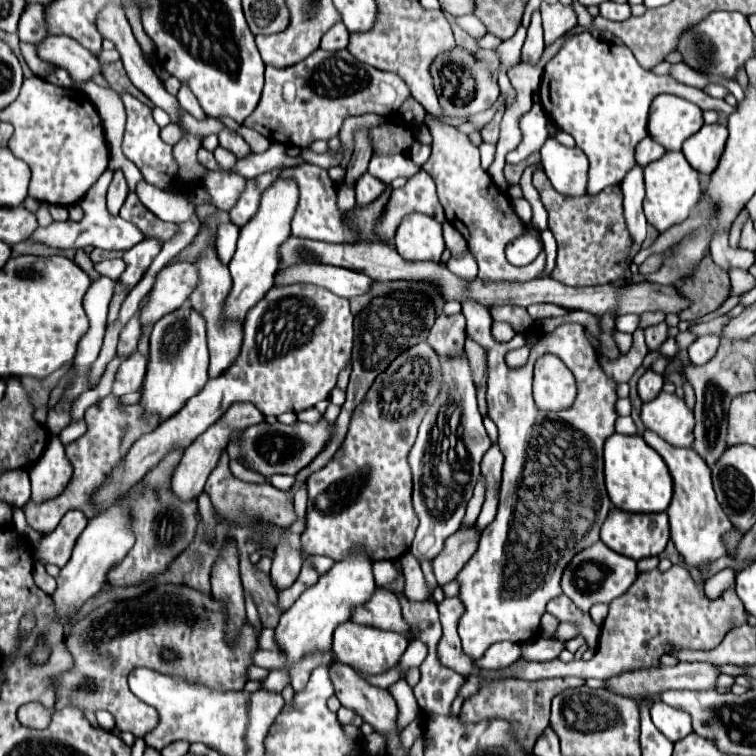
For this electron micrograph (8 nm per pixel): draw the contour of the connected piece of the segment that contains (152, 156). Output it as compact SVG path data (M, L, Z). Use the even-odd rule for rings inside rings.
M120 93L120 99L126 107L126 131L124 131L124 141L122 141L122 151L124 155L134 163L138 165L138 169L142 171L144 179L156 187L166 187L166 185L178 185L182 187L182 181L178 175L178 167L174 163L174 157L172 157L172 147L166 145L162 139L160 139L160 127L154 123L152 119L152 109L144 103L140 103L136 97L132 97L130 93Z

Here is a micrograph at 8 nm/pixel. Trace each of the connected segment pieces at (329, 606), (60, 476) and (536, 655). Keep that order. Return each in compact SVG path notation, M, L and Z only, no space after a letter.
M354 555L344 561L338 561L328 573L320 575L318 583L306 589L300 599L280 617L276 631L278 649L286 655L284 667L270 669L268 675L262 679L262 689L272 693L282 693L284 687L290 685L290 667L300 663L304 655L312 653L326 653L332 651L332 633L336 625L350 619L350 607L362 605L368 601L372 591L376 589L372 577L372 559L368 555Z
M54 435L42 453L42 457L34 463L30 481L32 481L32 499L44 501L48 497L56 497L66 481L72 477L72 465L64 455L64 445Z
M536 637L532 641L526 641L520 645L522 647L522 657L520 659L528 659L528 661L550 661L556 659L560 655L560 651L564 649L564 641L554 641L548 637Z

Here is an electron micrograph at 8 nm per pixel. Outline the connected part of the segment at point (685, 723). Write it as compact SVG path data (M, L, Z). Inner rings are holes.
M660 699L654 701L654 705L650 707L650 715L654 725L660 729L660 733L664 733L672 743L678 739L684 739L686 735L690 735L692 729L692 717L688 717L688 713L674 709L666 703L662 703Z

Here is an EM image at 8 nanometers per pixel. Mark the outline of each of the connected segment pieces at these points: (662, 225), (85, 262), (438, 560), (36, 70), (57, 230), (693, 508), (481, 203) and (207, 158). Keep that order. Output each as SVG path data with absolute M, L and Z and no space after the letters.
M668 151L656 163L644 167L644 181L646 181L646 199L644 199L644 213L650 225L654 225L660 233L670 229L672 225L682 223L690 211L696 207L700 197L704 195L700 189L700 179L696 169L692 169L682 153Z
M78 251L78 253L76 253L76 257L74 257L74 261L76 261L76 263L78 263L86 273L88 273L88 277L90 277L92 281L96 281L96 279L100 277L100 275L96 275L96 273L94 273L94 271L96 271L96 269L94 269L94 263L90 261L90 257L88 257L86 253L80 253L80 251Z
M474 527L466 531L458 531L444 543L444 549L438 553L438 557L432 559L434 577L440 587L450 583L460 569L466 565L466 561L476 553L478 549L478 533Z
M20 43L20 49L22 49L22 55L24 55L24 59L26 59L26 63L28 63L28 67L32 69L34 75L44 77L44 75L52 69L46 61L38 59L38 55L36 55L36 51L34 51L34 45L30 45L30 43Z
M105 171L96 185L86 193L86 197L80 201L80 207L84 209L84 219L82 221L64 221L64 223L52 223L48 227L38 227L32 235L30 241L34 243L42 243L48 247L56 247L56 249L82 249L86 245L92 247L100 247L100 249L132 249L132 245L140 243L144 239L144 233L140 233L140 229L136 229L136 225L120 219L120 217L112 217L108 213L106 205L106 194L113 179L114 172Z
M644 431L644 441L660 453L660 457L666 461L672 481L674 481L674 497L668 507L670 517L670 539L674 541L678 553L684 557L684 563L690 569L704 569L710 563L714 563L720 557L728 555L728 545L724 541L726 533L732 531L732 523L722 511L720 503L716 501L716 493L712 489L710 481L710 469L702 461L702 457L696 455L694 449L680 449L674 445L668 445L662 437L656 437L652 431Z
M426 115L424 125L430 129L432 141L432 155L424 163L424 169L432 175L438 187L440 203L446 211L448 223L452 223L466 239L472 255L478 261L478 277L484 281L528 281L532 277L542 275L546 267L546 257L540 253L532 265L514 267L508 263L504 255L504 247L508 241L524 233L522 221L512 211L510 199L492 183L490 175L480 167L480 153L478 147L470 143L468 135L460 133L458 129L434 121L432 115Z
M200 147L200 151L198 151L198 161L200 161L206 169L210 169L210 171L226 171L226 169L222 169L222 167L218 165L218 161L214 159L214 155L212 155L210 151L206 151L204 147Z

